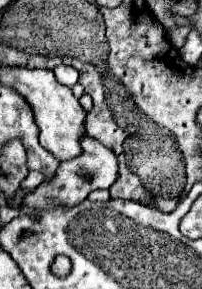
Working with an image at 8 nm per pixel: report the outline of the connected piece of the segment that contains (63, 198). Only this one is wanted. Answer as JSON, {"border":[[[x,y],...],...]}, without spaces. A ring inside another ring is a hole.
{"border":[[[82,136],[82,138],[80,138],[80,148],[82,148],[82,154],[76,156],[76,158],[72,158],[72,160],[60,162],[60,166],[58,166],[56,174],[52,176],[52,180],[40,184],[34,192],[28,192],[28,194],[22,198],[22,206],[40,208],[40,210],[50,210],[52,204],[48,204],[48,200],[52,198],[58,206],[72,208],[72,206],[80,204],[82,200],[86,200],[92,190],[110,188],[110,186],[114,184],[116,174],[118,174],[118,162],[116,162],[116,156],[112,154],[112,150],[106,148],[104,144],[96,142],[96,140],[90,138],[90,136]]]}

